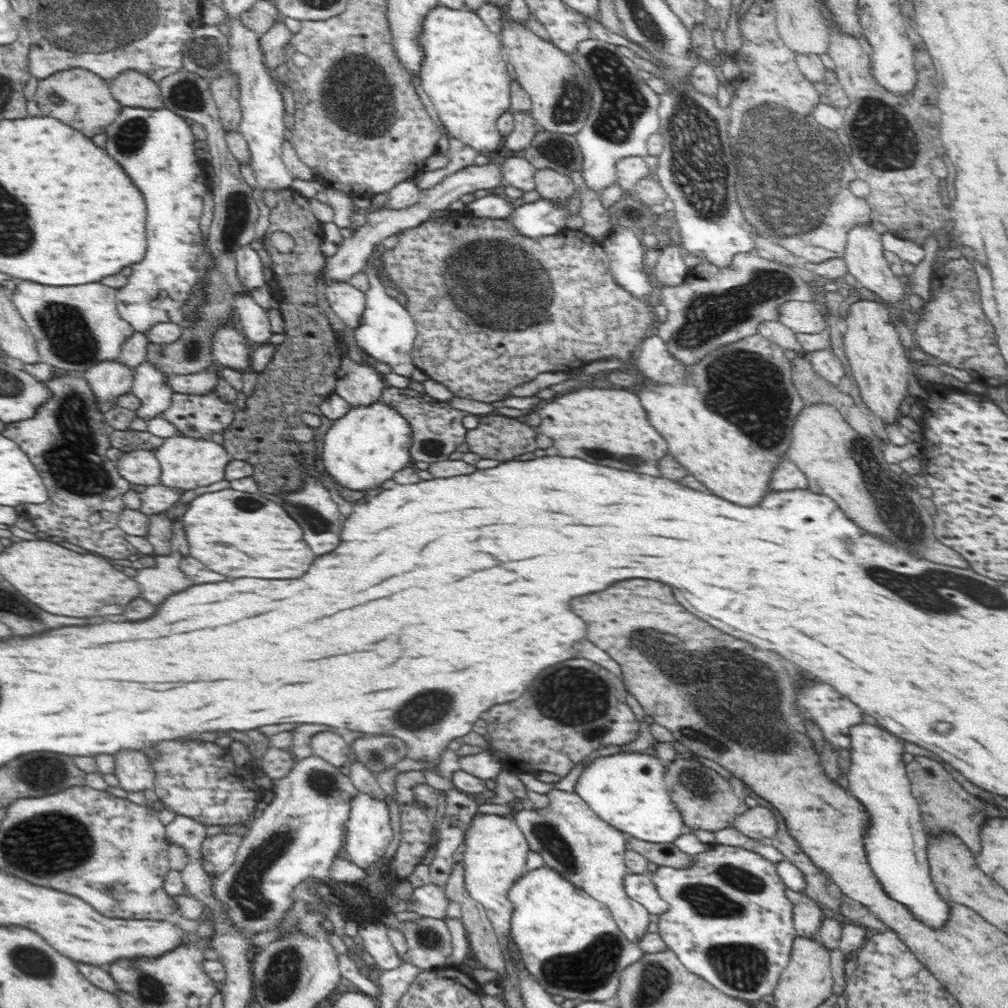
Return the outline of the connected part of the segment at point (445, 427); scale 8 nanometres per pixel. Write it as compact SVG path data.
M385 388L381 401L394 408L403 418L409 421L412 429L413 444L410 450L413 462L440 462L448 460L448 454L452 454L466 436L466 428L462 426L464 412L450 408L446 402L437 401L428 397L426 393L420 394L410 388Z

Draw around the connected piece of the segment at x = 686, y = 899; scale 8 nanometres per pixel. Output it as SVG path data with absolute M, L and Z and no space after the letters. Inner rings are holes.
M718 844L702 854L692 855L692 858L695 864L691 868L659 866L655 872L647 874L659 896L669 905L666 912L658 915L661 921L659 936L690 972L702 976L724 994L742 1001L756 1001L772 995L782 971L788 966L797 938L793 904L786 897L787 887L778 875L776 865L756 852Z

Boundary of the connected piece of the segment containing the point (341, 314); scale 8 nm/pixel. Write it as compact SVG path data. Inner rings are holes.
M349 282L325 283L325 295L330 308L347 327L358 328L365 309L365 293Z

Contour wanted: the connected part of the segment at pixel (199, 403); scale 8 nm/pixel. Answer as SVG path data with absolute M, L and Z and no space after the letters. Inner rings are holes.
M214 391L208 395L174 393L170 408L161 417L172 423L182 435L209 437L229 427L236 411L235 403L220 400Z

